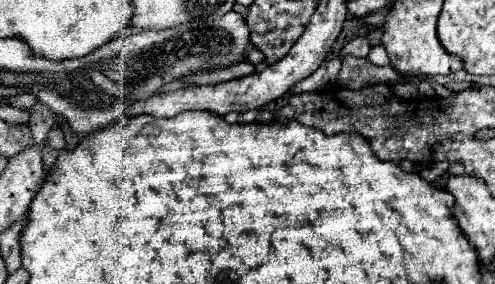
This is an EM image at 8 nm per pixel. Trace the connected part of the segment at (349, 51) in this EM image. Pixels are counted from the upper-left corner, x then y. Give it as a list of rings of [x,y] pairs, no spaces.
[[[357,37],[353,41],[349,41],[343,49],[341,49],[341,55],[355,55],[355,57],[367,57],[369,53],[369,41],[367,37]]]

